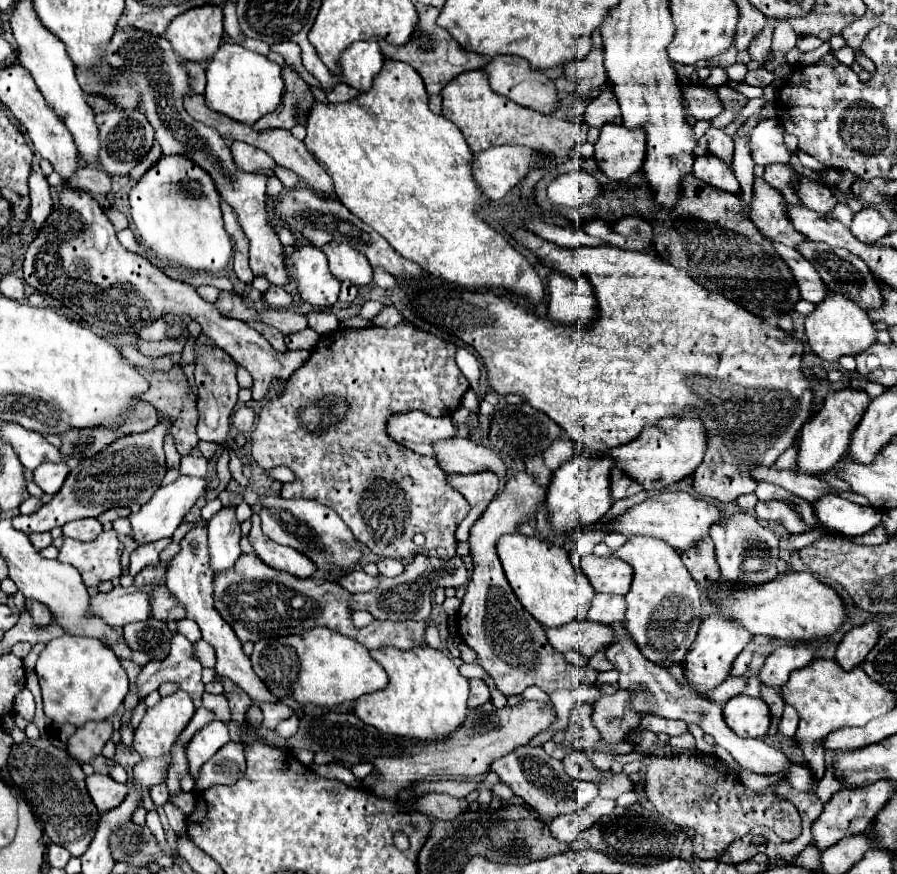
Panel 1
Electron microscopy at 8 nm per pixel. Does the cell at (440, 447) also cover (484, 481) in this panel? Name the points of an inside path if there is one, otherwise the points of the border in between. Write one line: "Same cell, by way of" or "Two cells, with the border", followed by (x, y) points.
Two cells, with the border (446, 475), (469, 475), (484, 471), (491, 471), (492, 473), (498, 474), (502, 479)

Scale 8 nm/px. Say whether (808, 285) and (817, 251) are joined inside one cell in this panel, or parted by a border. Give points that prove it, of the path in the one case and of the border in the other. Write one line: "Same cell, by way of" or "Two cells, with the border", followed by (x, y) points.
Two cells, with the border (796, 248), (797, 252), (805, 260), (811, 262), (828, 290)

